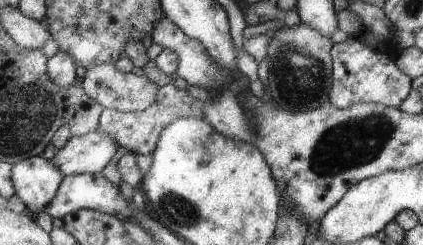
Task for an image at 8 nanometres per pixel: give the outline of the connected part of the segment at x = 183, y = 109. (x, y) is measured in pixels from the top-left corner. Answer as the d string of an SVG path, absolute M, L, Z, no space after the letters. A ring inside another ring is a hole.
M172 82L160 88L157 100L143 111L125 113L116 109L105 108L101 114L96 131L116 139L119 146L126 147L138 154L151 155L158 146L162 131L175 120L182 117L192 117L206 120L205 104L196 98L190 90L190 85L185 89L174 86Z

